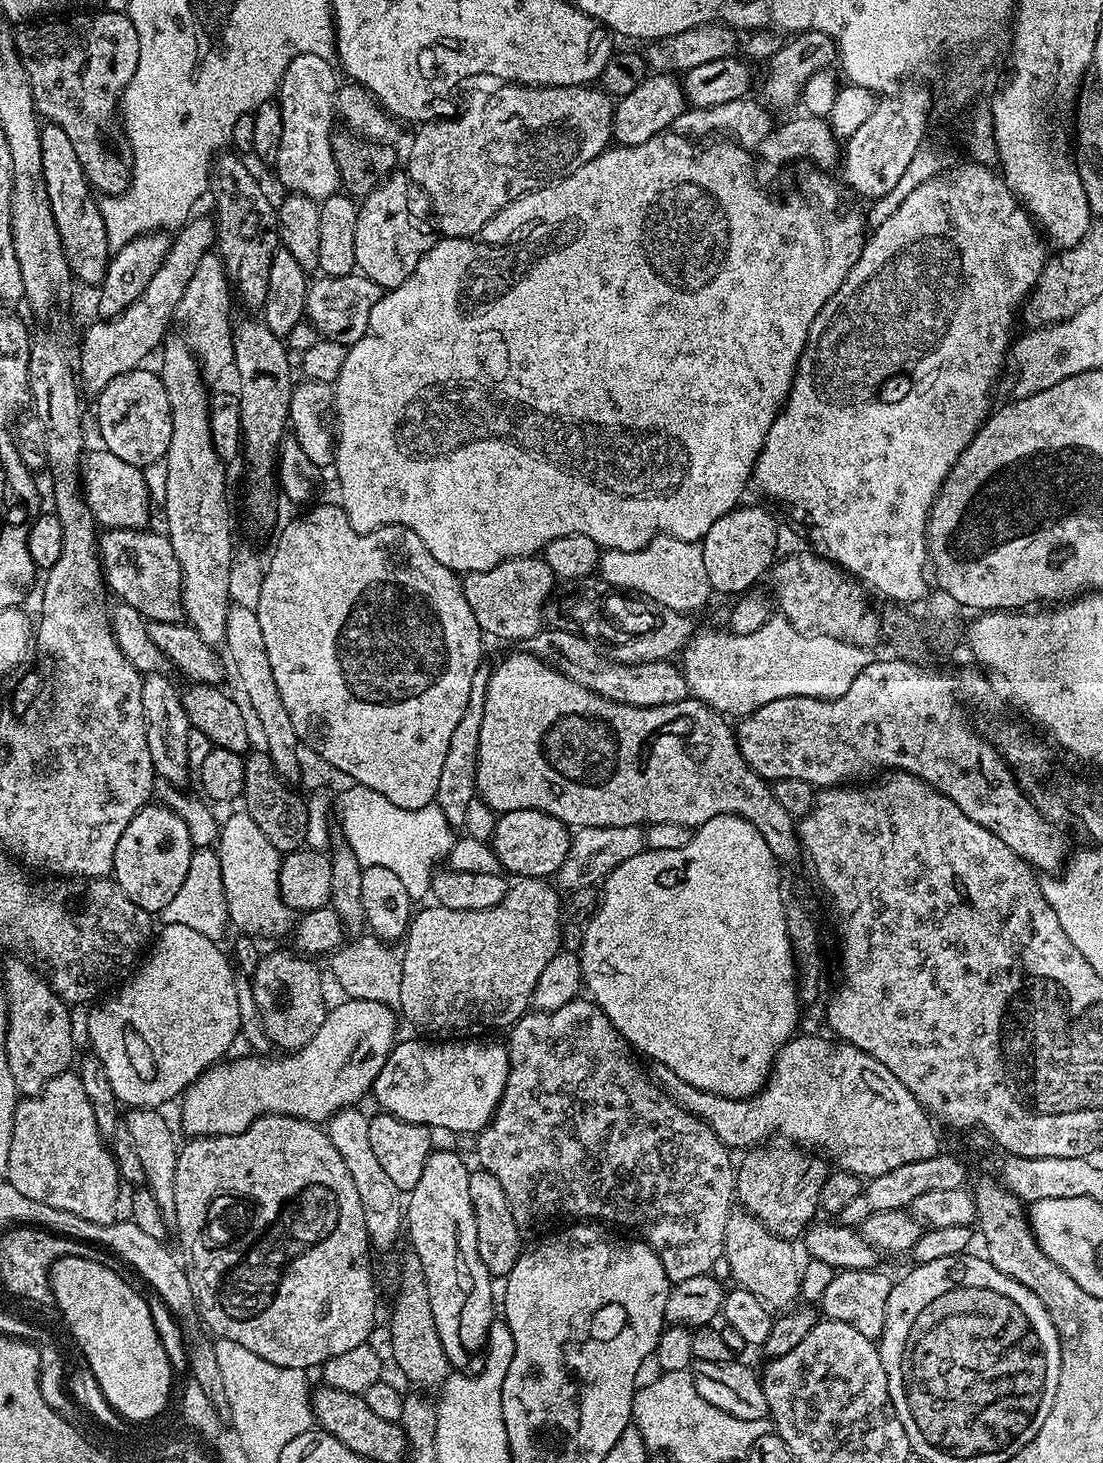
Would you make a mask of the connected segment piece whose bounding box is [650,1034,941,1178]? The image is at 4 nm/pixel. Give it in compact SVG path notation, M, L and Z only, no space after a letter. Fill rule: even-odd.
M793 1035L780 1048L763 1088L756 1095L744 1096L741 1100L703 1092L678 1078L674 1070L661 1064L656 1064L654 1070L651 1069L650 1075L676 1103L699 1120L705 1120L710 1130L714 1130L714 1134L718 1134L720 1141L730 1150L748 1150L753 1146L763 1145L771 1141L768 1139L777 1132L793 1145L803 1146L805 1149L821 1148L822 1151L829 1152L836 1159L835 1167L839 1171L852 1172L861 1178L881 1176L895 1170L897 1166L906 1166L906 1162L922 1162L922 1158L937 1156L941 1151L940 1136L936 1133L937 1125L933 1117L925 1112L914 1094L910 1094L910 1090L906 1090L906 1086L902 1086L902 1082L898 1082L898 1078L890 1074L890 1070L886 1070L882 1062L878 1062L878 1058L858 1050L852 1044L831 1044L820 1036L800 1035Z

